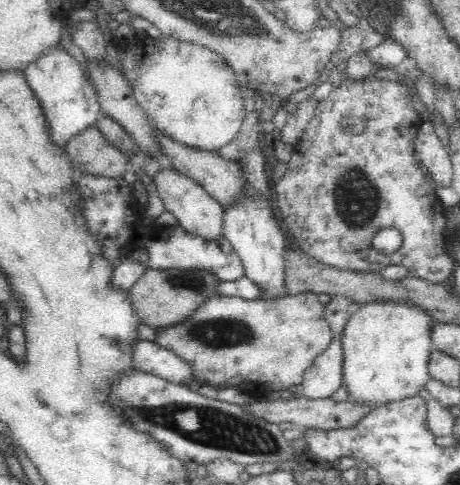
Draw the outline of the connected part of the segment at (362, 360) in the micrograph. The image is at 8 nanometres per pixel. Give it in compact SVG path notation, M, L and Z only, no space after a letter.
M376 300L359 304L358 311L346 322L341 337L342 351L344 352L344 361L342 361L344 383L342 385L350 392L346 401L372 404L376 408L392 401L419 396L421 389L426 388L425 385L429 379L428 361L430 353L434 350L430 333L437 322L426 310L418 308L412 302Z

